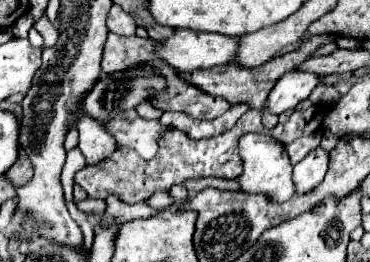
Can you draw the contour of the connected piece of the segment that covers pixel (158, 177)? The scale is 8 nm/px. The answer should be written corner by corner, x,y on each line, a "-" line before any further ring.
248,110
242,120
236,122
234,128
228,132
214,136
214,138
200,138
192,140
184,132
168,132
168,136
160,142
160,154
156,154
152,160
142,160
138,152
132,152
130,148
118,148
110,158
102,160
100,164
86,166
76,172
76,182
86,190
90,198
108,198
110,194
120,196
120,200
128,200
128,204
142,202
144,198
152,196
154,192
168,190
172,184
182,184
188,178
200,178
200,176
220,176
220,178
238,178
240,168
240,154
238,154
238,138
244,132
258,132
258,134
272,134
274,130
266,130
260,120
260,110

